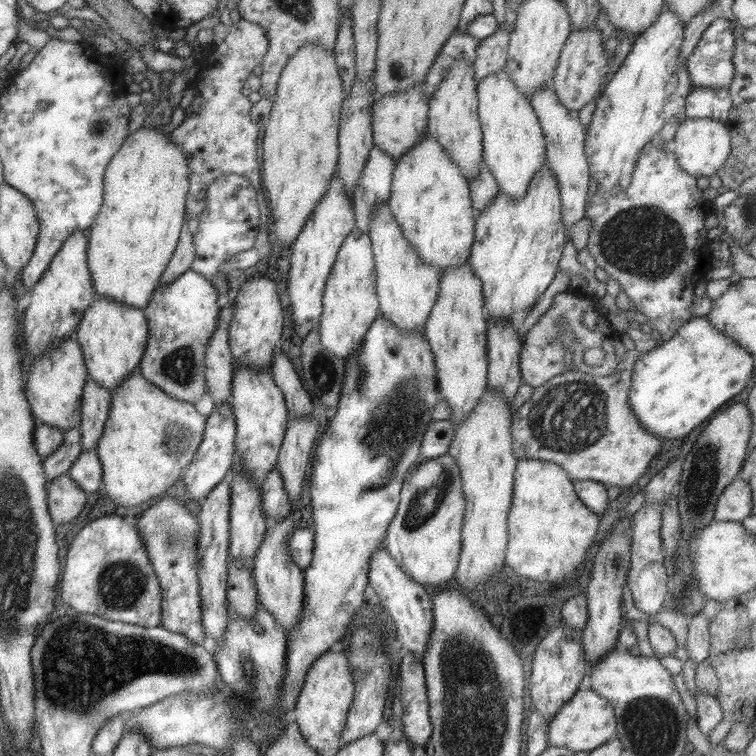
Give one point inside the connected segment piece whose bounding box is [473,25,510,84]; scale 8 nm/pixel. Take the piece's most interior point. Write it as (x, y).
(492, 52)

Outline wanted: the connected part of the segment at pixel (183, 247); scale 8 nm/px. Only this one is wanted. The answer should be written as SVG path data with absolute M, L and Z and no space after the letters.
M186 214L184 215L184 224L182 224L182 232L178 238L178 244L173 252L172 258L168 266L164 269L161 278L161 284L171 283L178 275L186 272L191 268L191 264L195 259L194 244L194 226L189 224Z

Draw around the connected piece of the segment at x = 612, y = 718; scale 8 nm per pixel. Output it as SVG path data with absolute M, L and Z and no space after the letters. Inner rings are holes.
M592 689L578 690L547 723L547 741L549 746L566 747L574 752L591 751L610 739L614 739L617 729L618 724L613 704Z

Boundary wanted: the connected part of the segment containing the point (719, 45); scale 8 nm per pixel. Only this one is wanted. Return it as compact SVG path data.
M717 16L686 60L694 86L716 88L731 85L735 73L735 40L733 24Z

